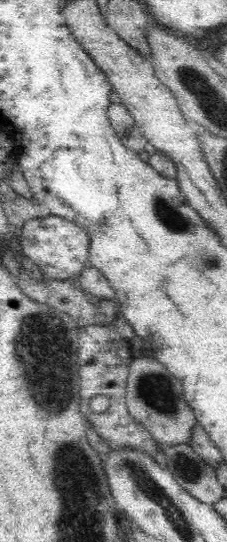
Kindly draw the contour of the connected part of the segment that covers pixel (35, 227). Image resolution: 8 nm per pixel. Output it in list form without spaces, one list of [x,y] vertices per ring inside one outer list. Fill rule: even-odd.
[[[53,215],[47,218],[35,218],[23,225],[20,236],[19,244],[23,254],[37,264],[46,277],[65,280],[79,275],[85,266],[88,266],[90,238],[86,230],[75,222]]]

